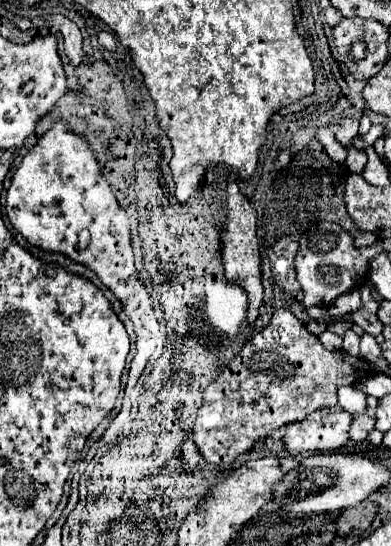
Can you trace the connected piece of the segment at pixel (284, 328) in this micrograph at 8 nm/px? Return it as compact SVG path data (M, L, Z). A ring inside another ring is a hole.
M279 308L271 322L257 332L241 352L225 366L225 370L209 382L203 392L203 404L197 412L193 424L193 442L199 448L201 456L211 464L233 462L239 454L245 454L253 448L259 438L269 436L273 430L287 426L291 422L303 420L315 410L329 408L337 404L337 390L341 386L351 386L361 382L365 376L373 373L369 362L359 356L351 356L345 350L327 350L315 334L311 334L303 322L299 322L289 308Z

